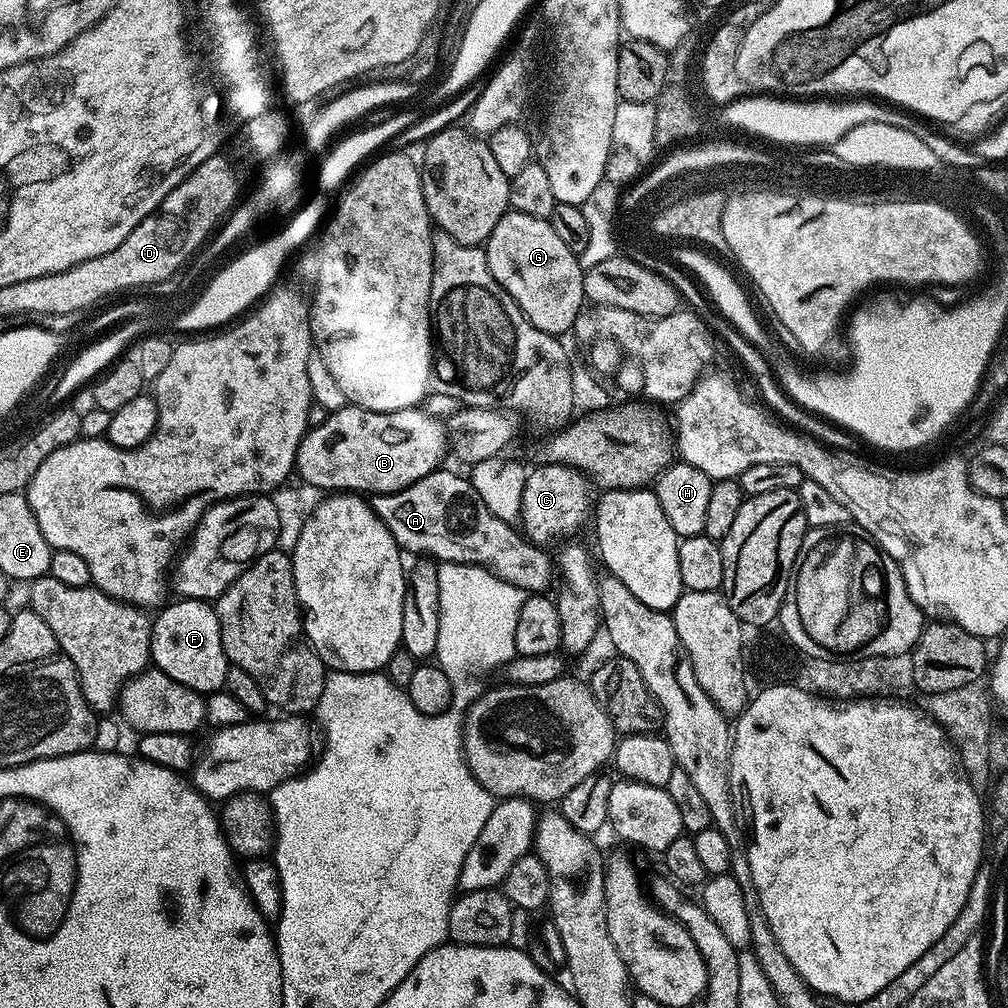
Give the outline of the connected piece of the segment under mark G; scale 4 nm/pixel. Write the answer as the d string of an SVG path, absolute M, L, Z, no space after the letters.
M511 210L505 212L488 235L484 253L490 274L494 274L496 281L518 302L531 324L555 337L559 337L560 332L573 331L586 304L585 271L580 268L578 256L562 242L548 220Z

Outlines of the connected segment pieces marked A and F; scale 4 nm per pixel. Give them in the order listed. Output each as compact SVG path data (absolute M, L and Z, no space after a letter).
M437 470L426 474L426 478L397 492L385 492L371 497L372 509L390 530L390 534L401 549L405 553L420 552L416 554L423 554L445 564L477 564L480 568L487 568L489 572L493 572L499 580L518 586L525 594L543 593L544 587L552 580L552 570L554 574L553 557L551 560L545 549L538 548L524 539L515 527L512 529L508 525L511 523L505 517L491 512L486 502L482 502L482 498L474 490L472 481L467 475L459 476L456 472L444 471Z
M176 598L176 601L165 603L159 609L158 615L152 620L152 659L151 663L165 672L174 682L182 682L190 690L201 694L211 694L221 691L226 682L226 674L229 670L228 659L222 650L222 634L218 626L215 607L211 603L202 600L189 600Z

